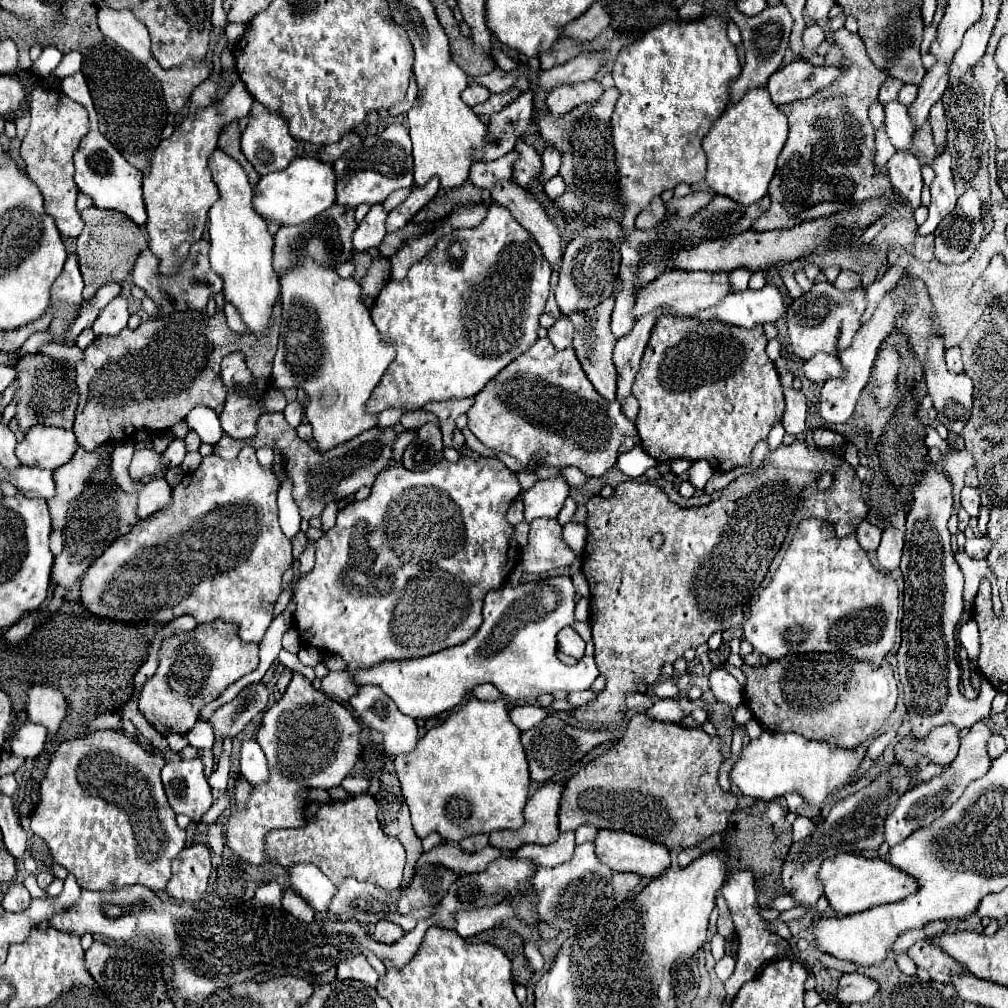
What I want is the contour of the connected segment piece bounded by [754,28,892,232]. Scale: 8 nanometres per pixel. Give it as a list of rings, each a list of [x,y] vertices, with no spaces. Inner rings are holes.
[[[846,28],[836,30],[834,44],[844,56],[842,74],[814,96],[780,106],[780,112],[788,116],[790,132],[768,188],[772,204],[762,218],[758,218],[758,224],[754,224],[756,232],[800,226],[802,220],[798,216],[822,202],[858,204],[892,192],[888,176],[878,178],[878,174],[874,174],[874,126],[868,120],[868,106],[878,100],[878,90],[888,76],[870,62],[858,34]]]

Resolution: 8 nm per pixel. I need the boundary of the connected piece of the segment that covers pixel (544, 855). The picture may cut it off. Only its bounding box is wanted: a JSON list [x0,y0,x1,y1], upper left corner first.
[516,832,574,866]

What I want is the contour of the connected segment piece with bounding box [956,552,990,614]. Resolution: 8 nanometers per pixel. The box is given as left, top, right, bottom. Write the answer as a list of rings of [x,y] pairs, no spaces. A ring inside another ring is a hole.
[[[956,554],[956,562],[964,574],[966,586],[964,586],[964,608],[968,614],[972,614],[972,606],[974,606],[974,598],[978,592],[978,584],[982,576],[988,576],[990,570],[986,566],[986,560],[972,560],[966,554]]]

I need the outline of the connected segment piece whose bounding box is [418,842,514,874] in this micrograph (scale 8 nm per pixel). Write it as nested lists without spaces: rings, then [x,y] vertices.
[[[444,842],[442,846],[432,848],[428,854],[422,854],[418,860],[418,866],[422,864],[442,864],[448,866],[454,872],[464,872],[464,874],[474,874],[480,870],[486,870],[486,866],[498,858],[512,858],[512,850],[498,850],[494,846],[486,846],[474,854],[468,854],[460,850],[456,844]]]

